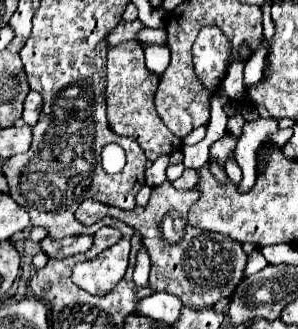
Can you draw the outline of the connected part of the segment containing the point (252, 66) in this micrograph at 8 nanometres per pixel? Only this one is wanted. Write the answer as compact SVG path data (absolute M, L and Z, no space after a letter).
M263 36L259 48L255 50L255 54L247 60L245 64L245 84L255 84L261 76L263 76L263 68L265 68L265 56L269 54L269 48L267 48L267 38Z

